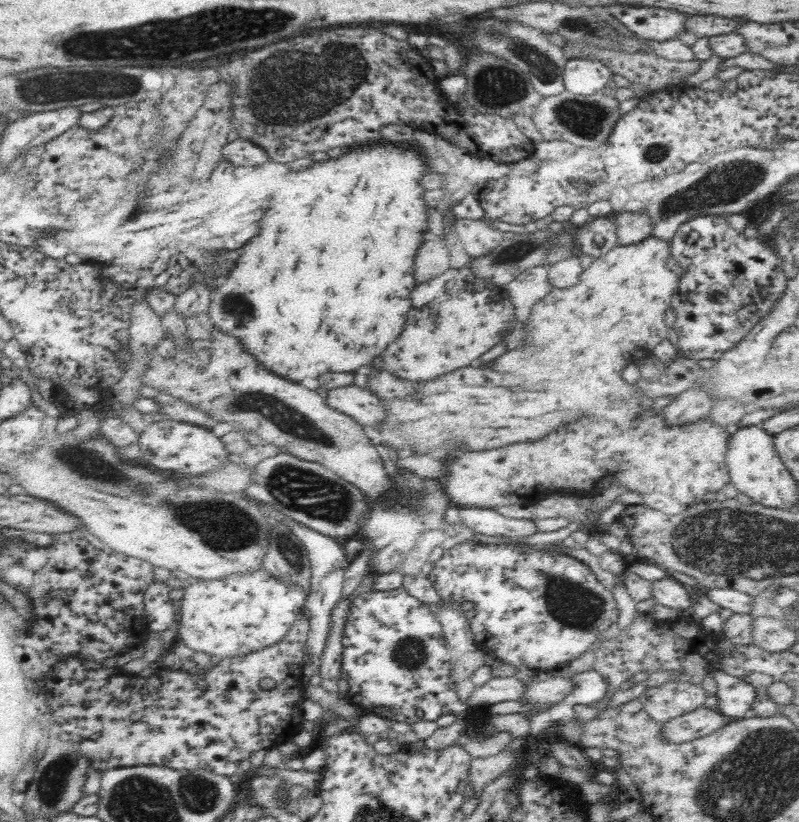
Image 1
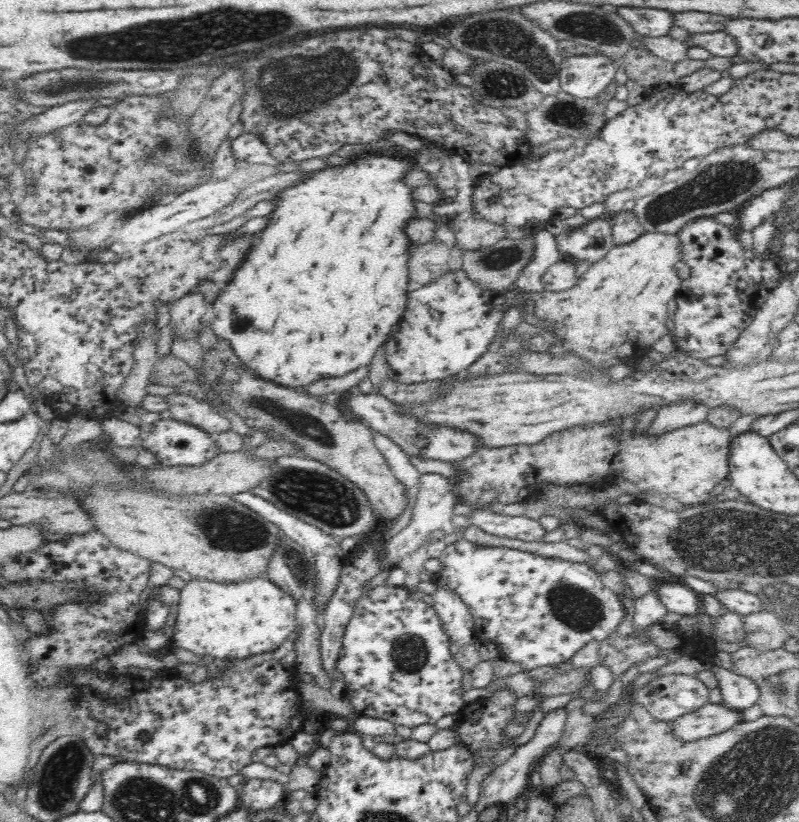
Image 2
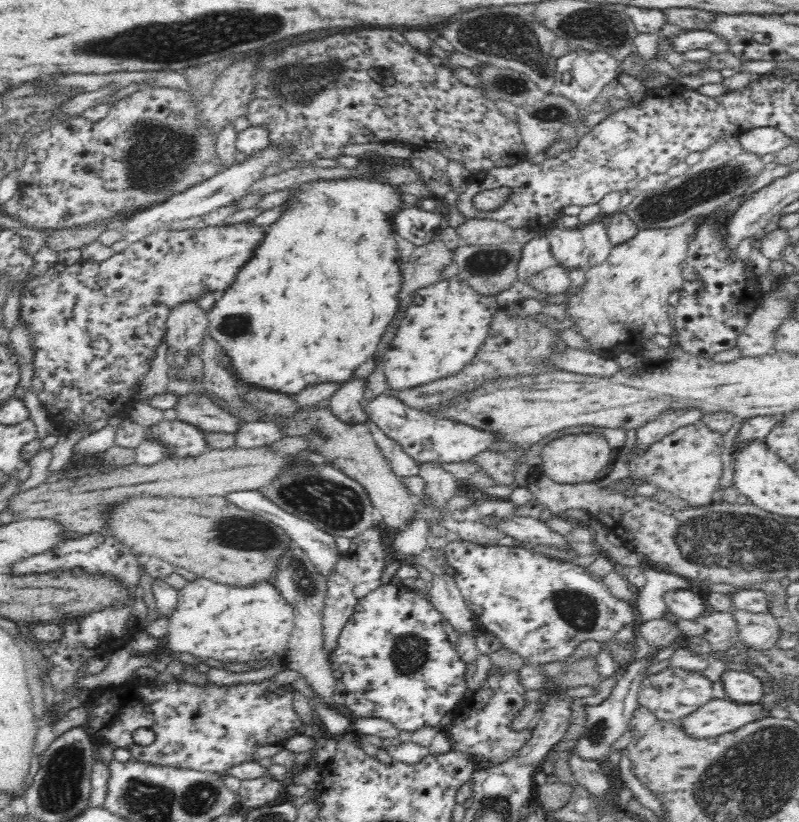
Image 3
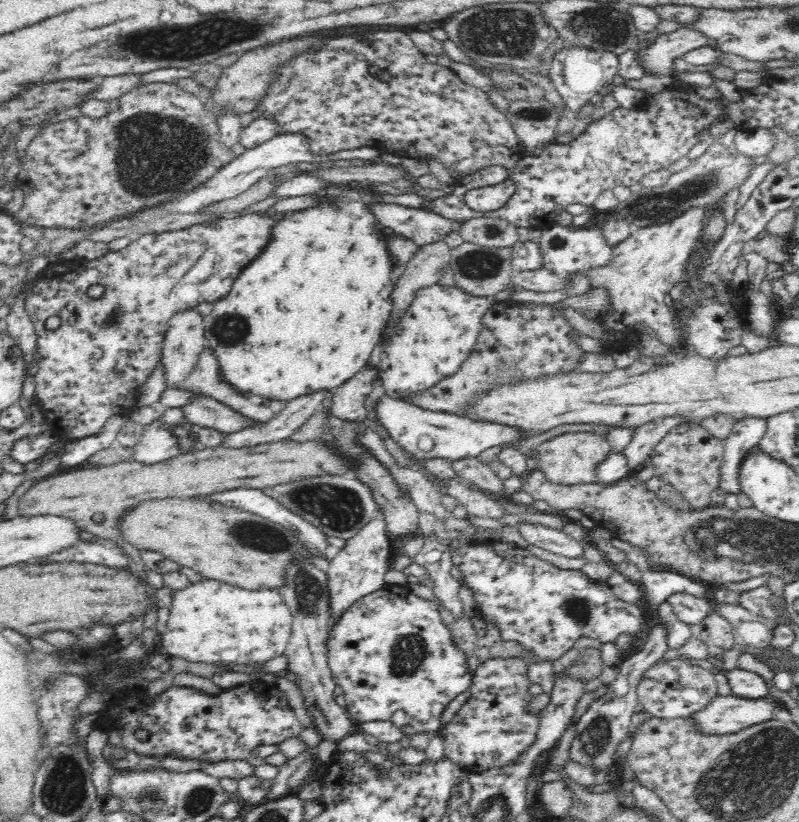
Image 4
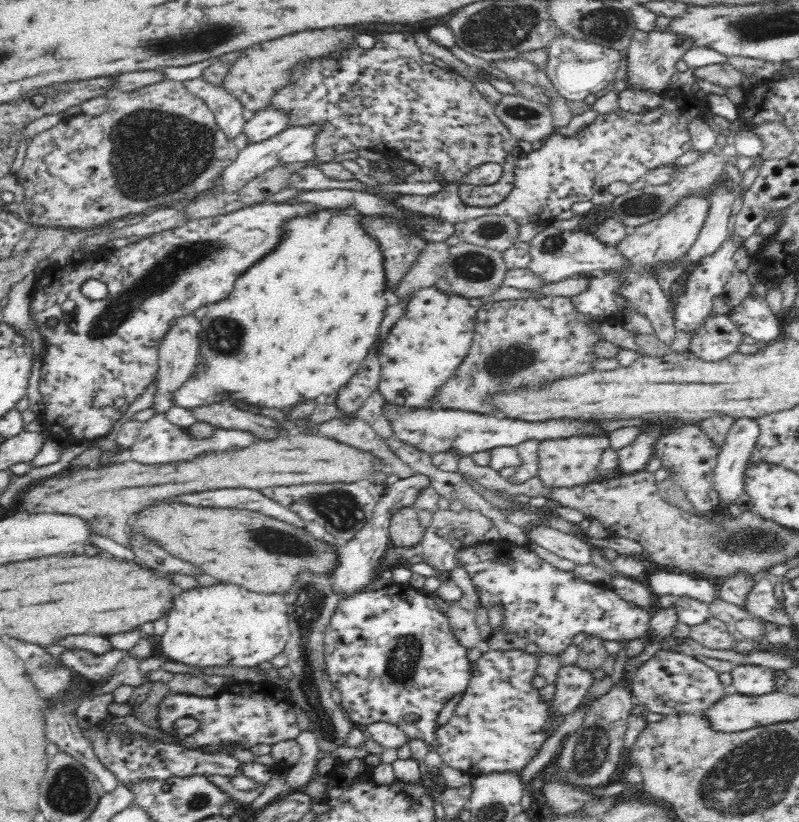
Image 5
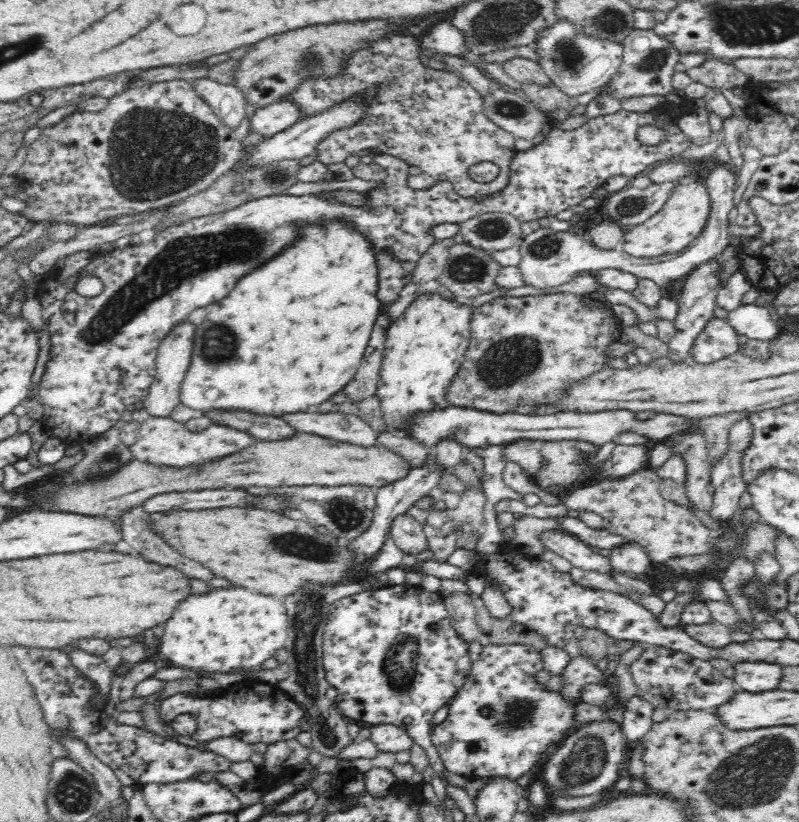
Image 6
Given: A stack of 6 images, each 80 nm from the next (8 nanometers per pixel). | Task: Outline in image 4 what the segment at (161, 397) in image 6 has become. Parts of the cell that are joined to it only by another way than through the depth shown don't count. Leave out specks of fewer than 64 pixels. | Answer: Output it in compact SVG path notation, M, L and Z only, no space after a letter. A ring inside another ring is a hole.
M196 307L178 310L170 317L162 343L161 364L166 369L166 384L168 388L178 388L207 345L204 317Z

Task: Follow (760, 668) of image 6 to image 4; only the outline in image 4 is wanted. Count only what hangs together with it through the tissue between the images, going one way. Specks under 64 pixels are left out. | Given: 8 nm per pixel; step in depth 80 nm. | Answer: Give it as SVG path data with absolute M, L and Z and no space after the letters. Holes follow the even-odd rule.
M735 668L734 670L722 672L732 690L732 695L744 698L746 700L758 700L763 698L769 698L772 694L772 688L767 687L764 683L764 678L754 674L754 672L748 672L748 670L740 670Z

